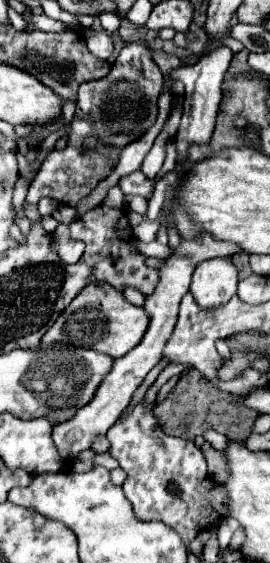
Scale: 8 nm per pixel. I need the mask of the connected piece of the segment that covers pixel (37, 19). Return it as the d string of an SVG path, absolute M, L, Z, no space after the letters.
M32 16L32 22L34 22L34 26L38 28L38 30L42 30L42 32L64 32L66 30L66 24L64 22L60 22L60 20L52 20L52 18L48 18L48 16Z

